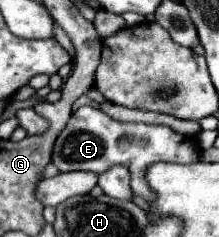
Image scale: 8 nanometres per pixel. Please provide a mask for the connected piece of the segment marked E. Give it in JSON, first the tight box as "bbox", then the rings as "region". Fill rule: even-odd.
{"bbox":[51,107,201,201],"region":[[[79,107],[77,111],[71,113],[69,123],[59,133],[53,145],[51,163],[59,171],[91,171],[91,173],[101,173],[103,169],[117,165],[117,163],[127,165],[131,171],[131,179],[133,179],[133,191],[145,201],[151,201],[153,193],[143,181],[145,167],[155,161],[195,163],[199,157],[199,151],[201,149],[197,147],[197,141],[193,145],[191,137],[179,135],[169,127],[115,121],[97,107]]]}

